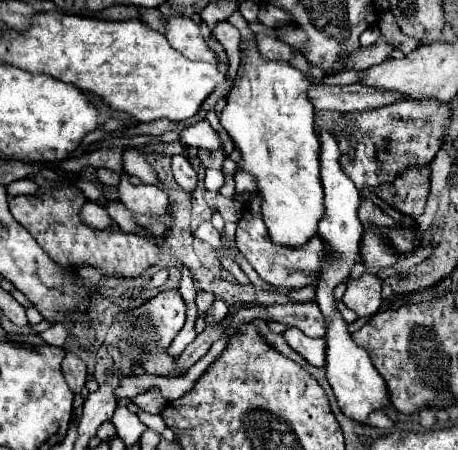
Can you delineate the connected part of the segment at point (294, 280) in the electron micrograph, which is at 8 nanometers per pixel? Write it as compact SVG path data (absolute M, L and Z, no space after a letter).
M259 194L245 206L243 216L237 222L237 248L247 258L247 262L253 266L253 270L259 274L261 280L281 288L303 288L309 284L317 284L321 276L321 266L335 258L319 234L315 234L309 242L301 246L281 246L271 242L267 226L263 222L263 214L261 214Z

